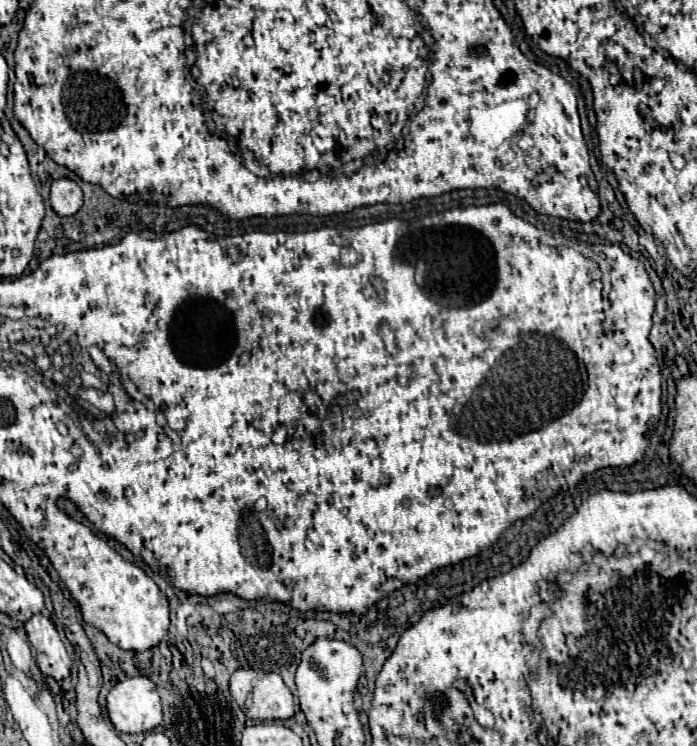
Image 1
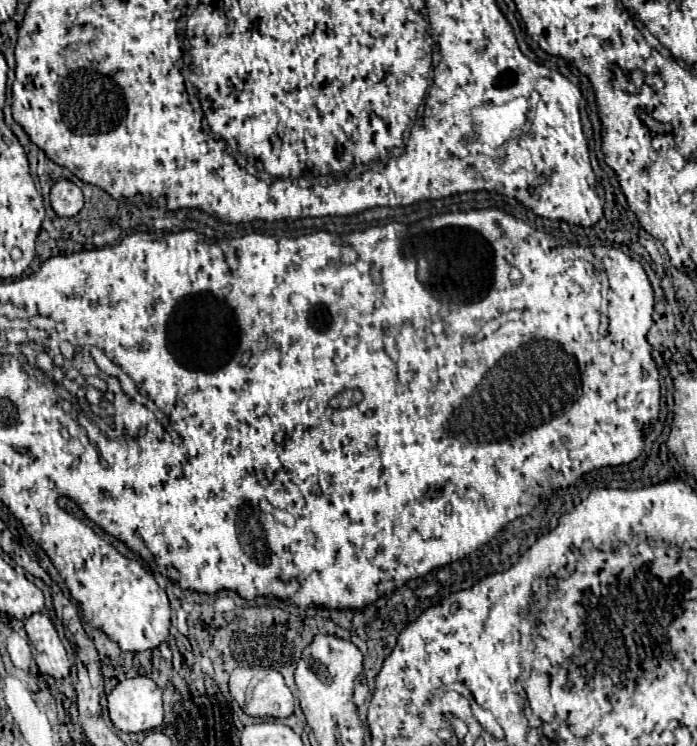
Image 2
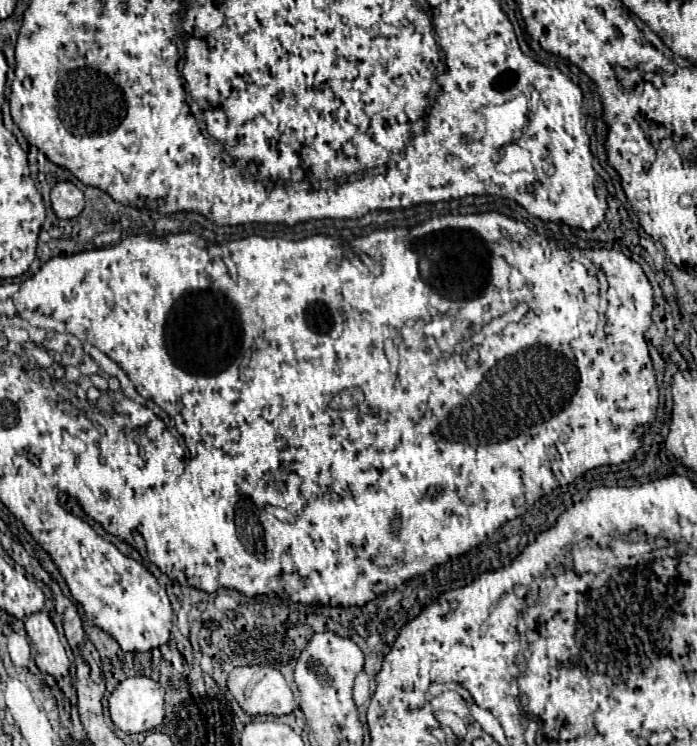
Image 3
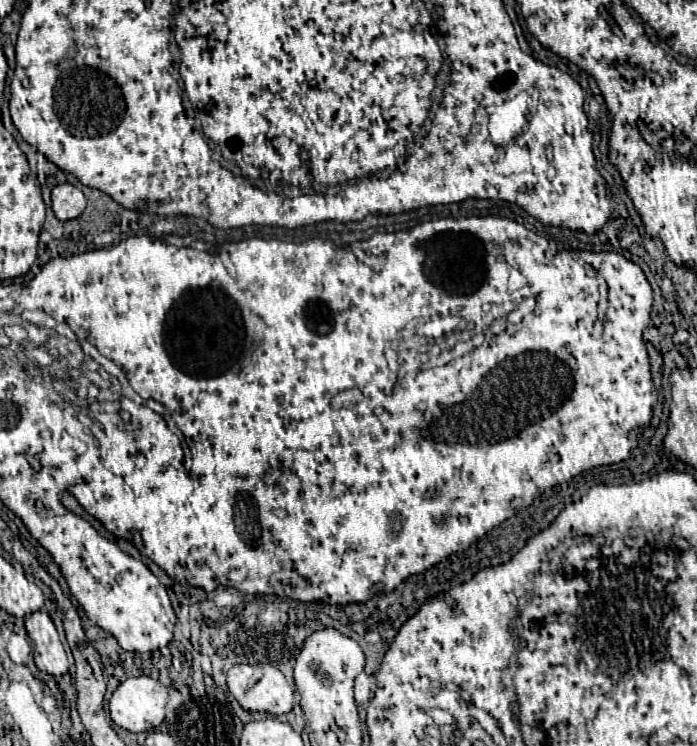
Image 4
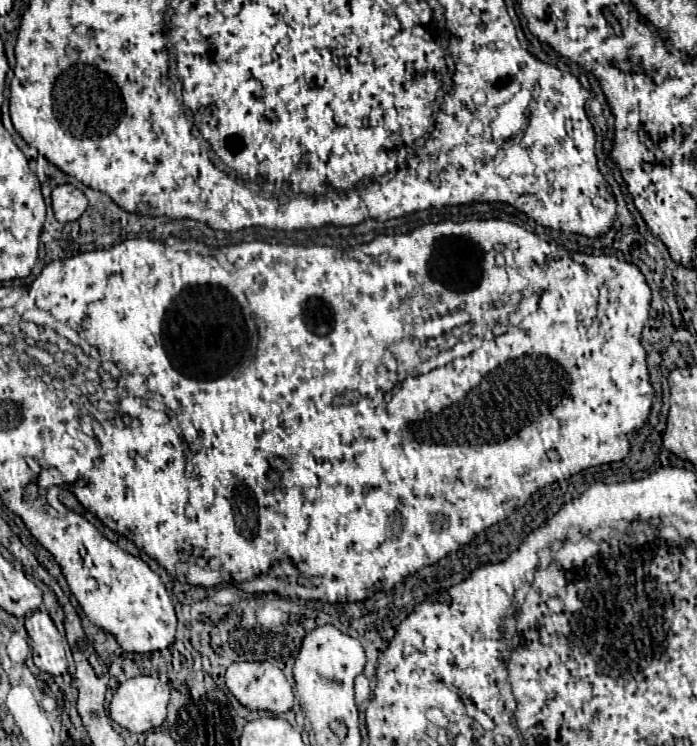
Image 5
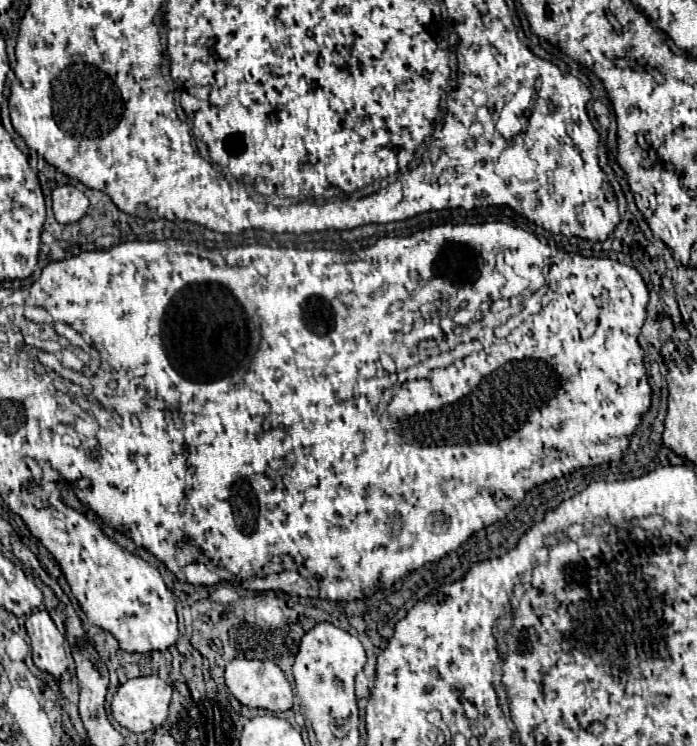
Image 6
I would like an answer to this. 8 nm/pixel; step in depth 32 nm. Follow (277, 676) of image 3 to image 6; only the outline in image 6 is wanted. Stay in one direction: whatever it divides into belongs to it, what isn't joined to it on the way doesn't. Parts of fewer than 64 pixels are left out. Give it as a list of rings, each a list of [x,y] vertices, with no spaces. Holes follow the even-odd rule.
[[[232,660],[226,666],[226,686],[248,708],[264,708],[270,712],[284,712],[292,708],[292,686],[284,672],[270,660]]]

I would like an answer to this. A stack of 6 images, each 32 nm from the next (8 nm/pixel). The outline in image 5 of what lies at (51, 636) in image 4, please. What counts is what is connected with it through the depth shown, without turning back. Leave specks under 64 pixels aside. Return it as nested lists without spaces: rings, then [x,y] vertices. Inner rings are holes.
[[[32,612],[32,616],[25,619],[25,629],[32,640],[34,664],[38,666],[38,670],[48,672],[52,676],[64,674],[68,670],[68,660],[62,646],[62,636],[56,630],[48,612]]]

